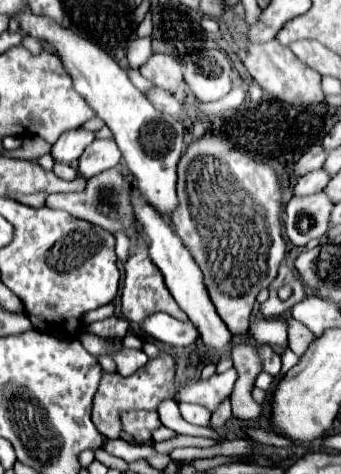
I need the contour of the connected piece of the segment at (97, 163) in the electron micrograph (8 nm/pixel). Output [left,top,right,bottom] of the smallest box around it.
[79,139,121,177]

